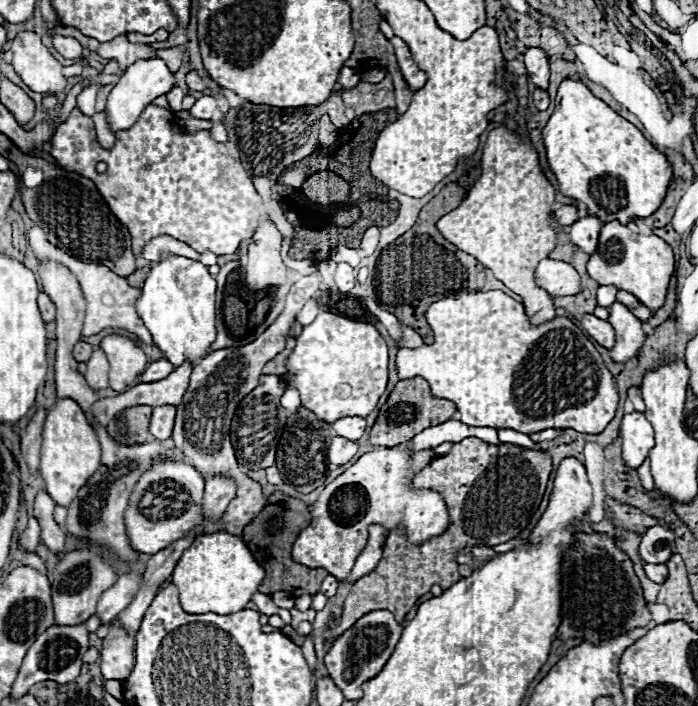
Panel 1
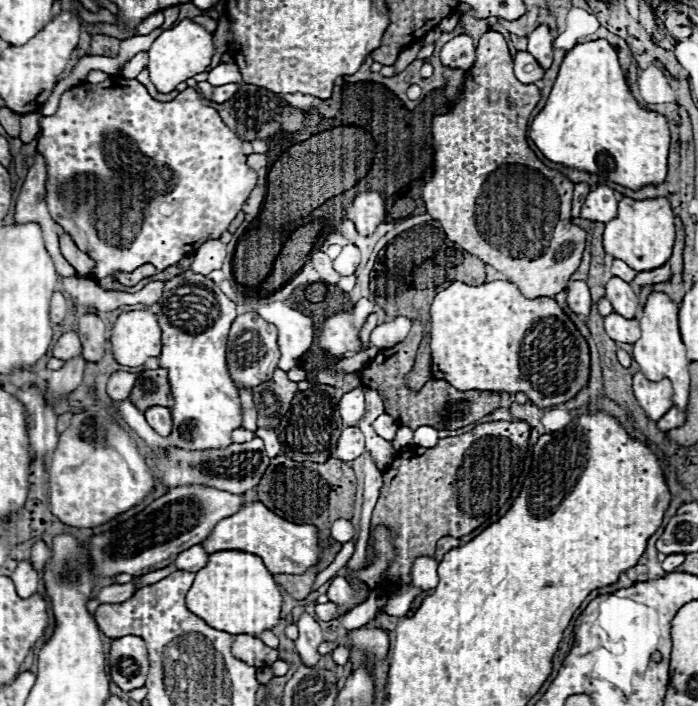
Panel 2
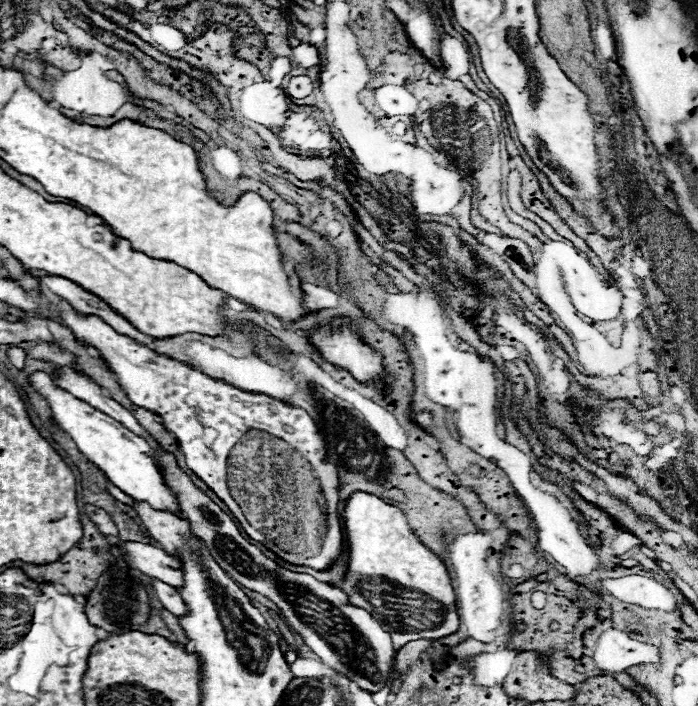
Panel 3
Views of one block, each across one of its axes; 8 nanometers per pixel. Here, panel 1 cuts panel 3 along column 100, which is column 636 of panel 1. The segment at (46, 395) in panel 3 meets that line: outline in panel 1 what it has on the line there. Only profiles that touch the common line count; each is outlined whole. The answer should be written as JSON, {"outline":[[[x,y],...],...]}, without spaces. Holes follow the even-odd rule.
{"outline":[[[642,412],[624,414],[620,438],[622,438],[622,458],[626,466],[636,470],[648,458],[648,452],[654,448],[652,424],[646,420]]]}

